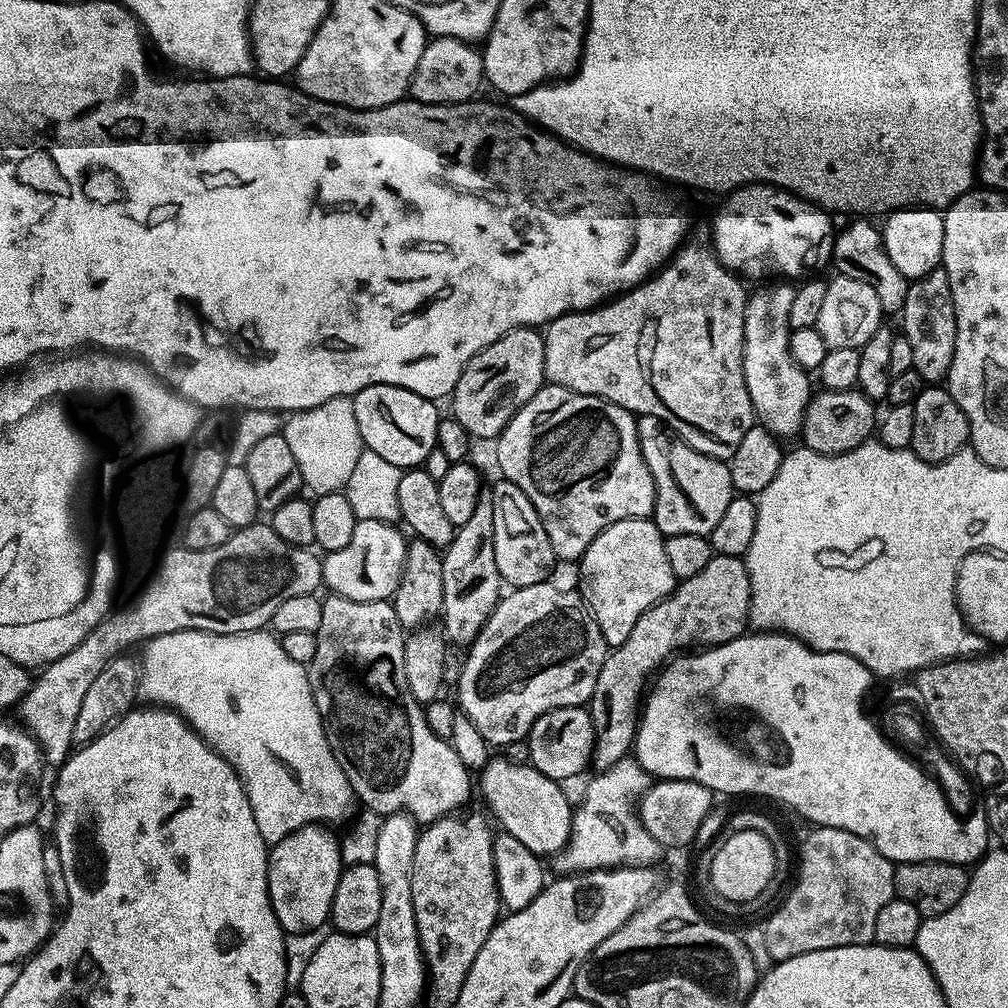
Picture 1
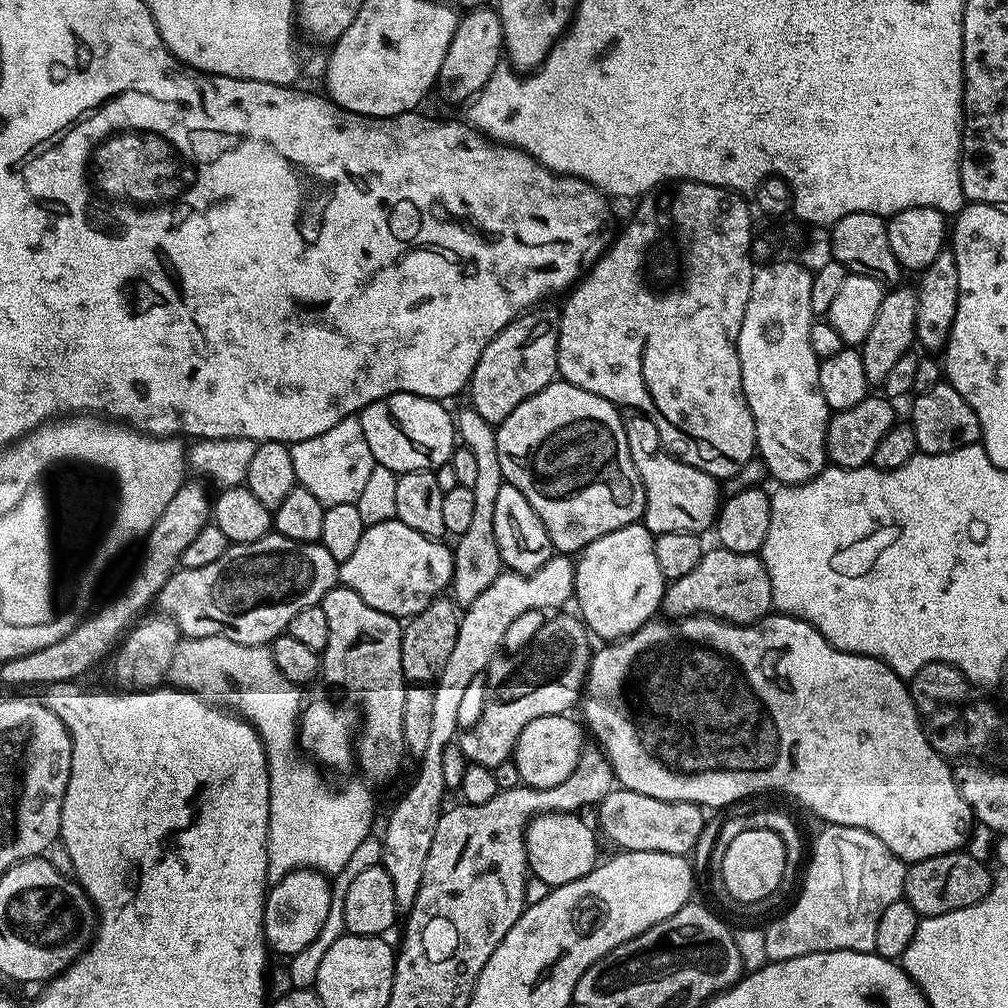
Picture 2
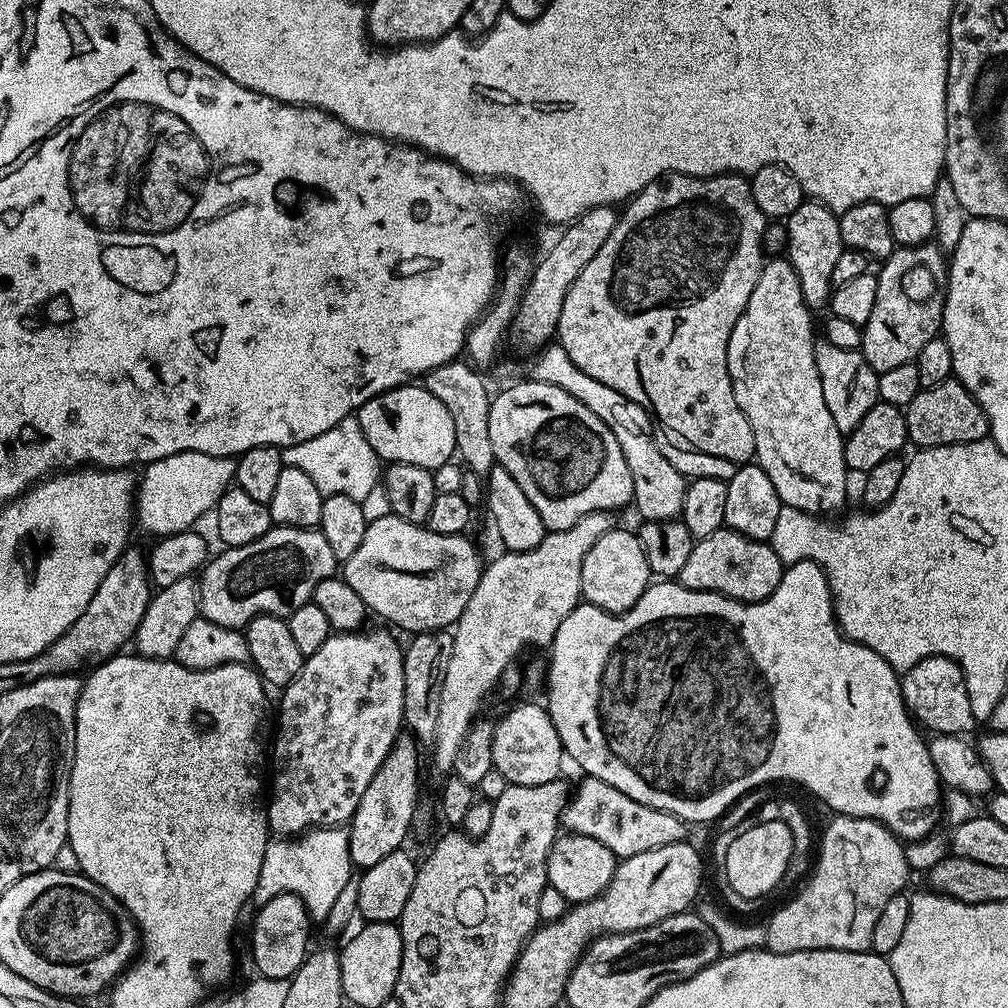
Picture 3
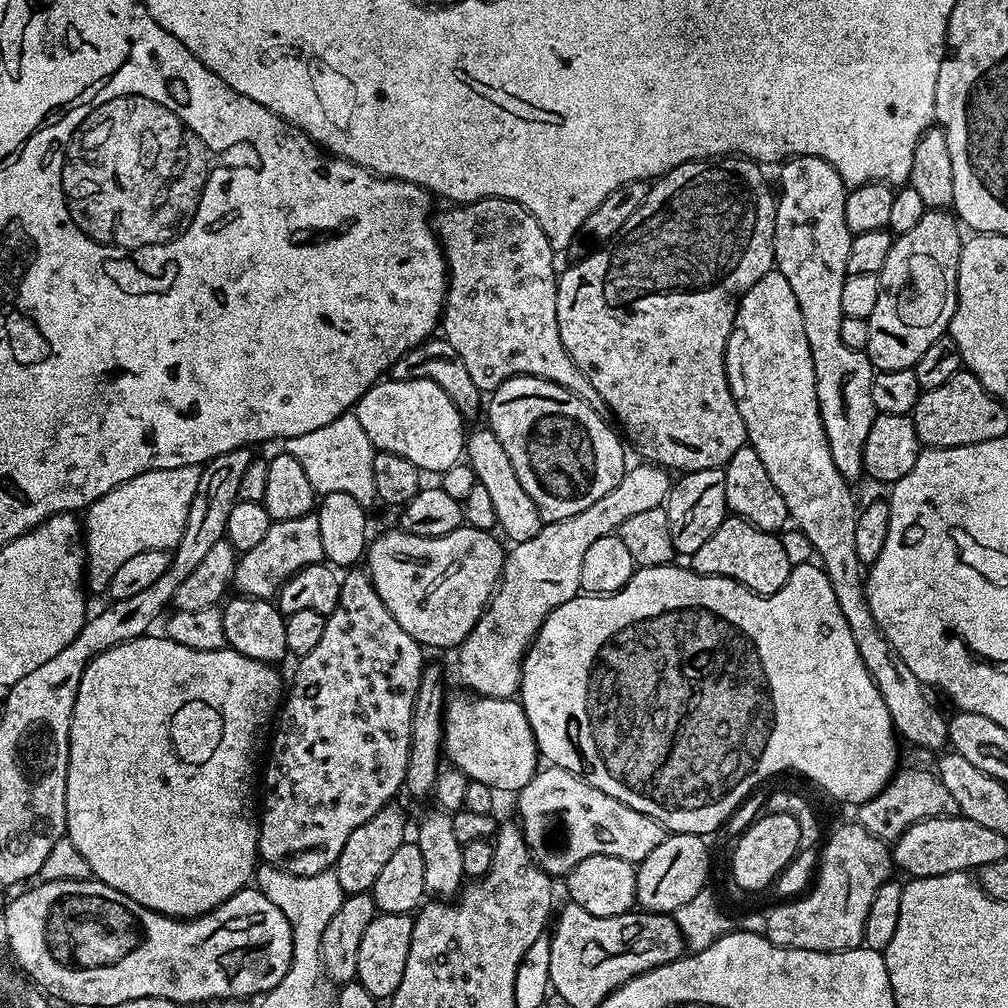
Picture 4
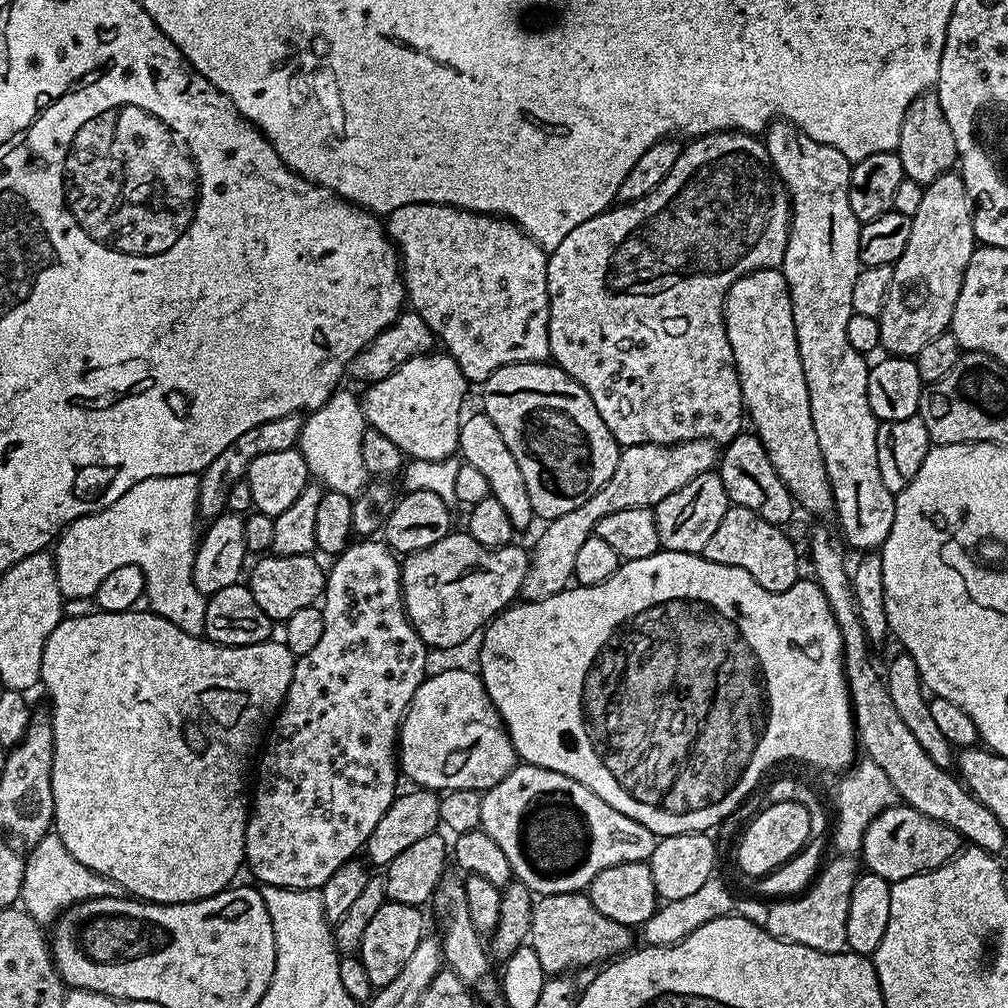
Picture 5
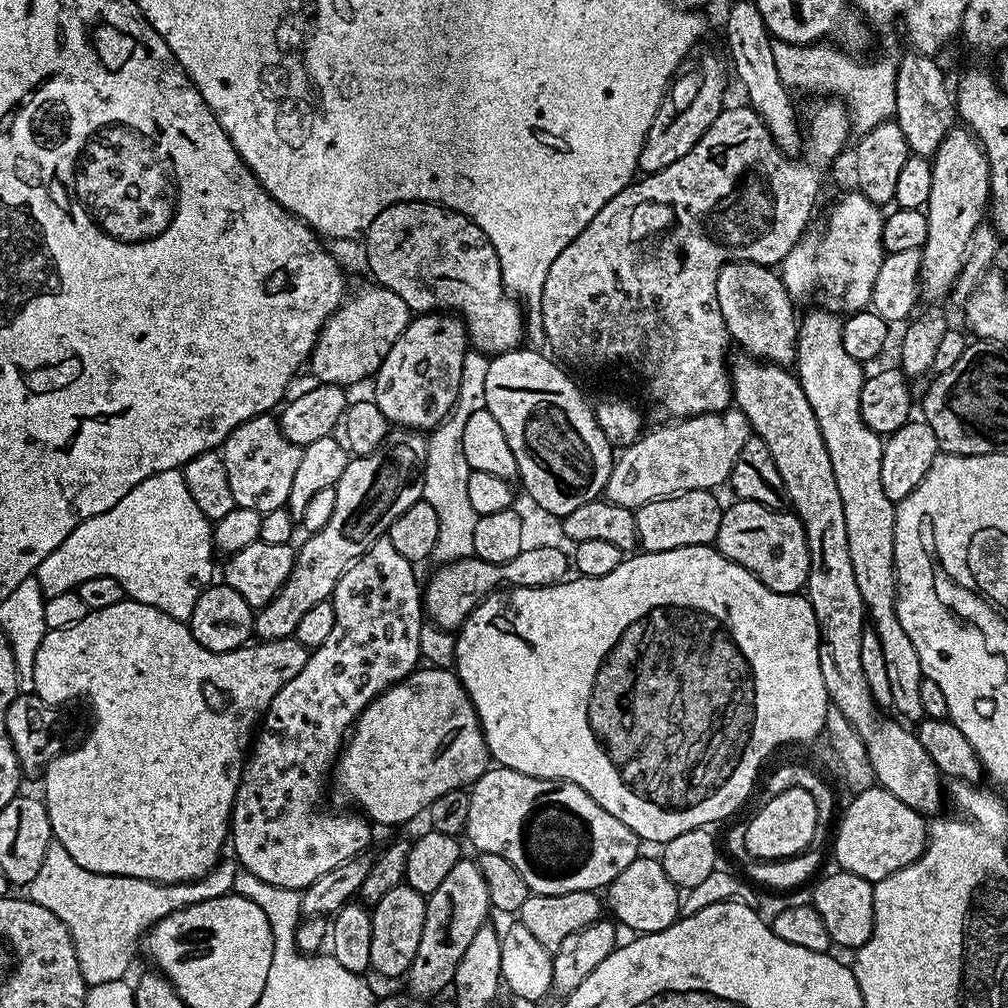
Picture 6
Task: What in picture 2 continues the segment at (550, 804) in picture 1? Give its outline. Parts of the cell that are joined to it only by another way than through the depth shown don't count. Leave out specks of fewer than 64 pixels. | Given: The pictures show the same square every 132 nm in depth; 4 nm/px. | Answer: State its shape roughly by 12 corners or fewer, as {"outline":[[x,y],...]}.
{"outline":[[575,812],[532,817],[528,870],[549,889],[596,867],[598,832]]}

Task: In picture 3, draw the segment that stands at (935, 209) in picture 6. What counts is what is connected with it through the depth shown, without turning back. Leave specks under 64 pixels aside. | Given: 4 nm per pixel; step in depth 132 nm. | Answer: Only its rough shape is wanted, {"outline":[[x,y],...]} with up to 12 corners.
{"outline":[[935,243],[879,265],[862,351],[878,374],[941,331]]}

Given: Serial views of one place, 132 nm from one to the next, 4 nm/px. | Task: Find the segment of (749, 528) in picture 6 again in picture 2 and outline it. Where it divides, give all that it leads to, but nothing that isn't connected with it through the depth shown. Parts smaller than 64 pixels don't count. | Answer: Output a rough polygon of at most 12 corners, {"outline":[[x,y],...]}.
{"outline":[[712,546],[665,587],[668,618],[769,615],[759,555]]}

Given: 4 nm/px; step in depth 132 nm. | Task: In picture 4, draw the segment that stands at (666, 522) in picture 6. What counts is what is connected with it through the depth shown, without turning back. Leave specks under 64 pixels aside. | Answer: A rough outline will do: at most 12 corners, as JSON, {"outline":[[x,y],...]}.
{"outline":[[724,468],[685,472],[666,501],[690,558],[729,515]]}

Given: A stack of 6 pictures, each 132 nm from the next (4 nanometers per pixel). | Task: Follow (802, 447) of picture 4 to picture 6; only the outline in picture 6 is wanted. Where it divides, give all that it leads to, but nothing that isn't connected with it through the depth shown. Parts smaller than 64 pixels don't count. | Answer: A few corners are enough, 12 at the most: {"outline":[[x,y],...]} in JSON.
{"outline":[[771,267],[718,274],[728,335],[761,362],[796,359],[798,315]]}

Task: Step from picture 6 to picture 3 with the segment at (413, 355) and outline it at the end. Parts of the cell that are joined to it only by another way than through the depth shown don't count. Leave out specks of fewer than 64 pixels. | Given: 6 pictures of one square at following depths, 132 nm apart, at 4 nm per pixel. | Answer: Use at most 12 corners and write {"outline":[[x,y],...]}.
{"outline":[[416,382],[358,410],[381,461],[433,470],[454,418]]}

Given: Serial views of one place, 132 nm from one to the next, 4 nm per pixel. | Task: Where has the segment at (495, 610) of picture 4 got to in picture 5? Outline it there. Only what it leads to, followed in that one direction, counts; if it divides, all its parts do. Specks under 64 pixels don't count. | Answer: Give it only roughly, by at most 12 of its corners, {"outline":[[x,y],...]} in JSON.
{"outline":[[711,442],[643,444],[578,510],[543,525],[523,595],[563,592],[596,524],[652,508],[718,464]]}

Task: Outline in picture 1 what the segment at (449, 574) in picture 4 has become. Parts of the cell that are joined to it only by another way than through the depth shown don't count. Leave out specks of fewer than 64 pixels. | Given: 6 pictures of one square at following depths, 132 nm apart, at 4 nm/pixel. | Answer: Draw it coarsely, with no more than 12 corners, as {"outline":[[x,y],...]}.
{"outline":[[357,520],[349,545],[323,557],[323,587],[363,604],[400,588],[405,533]]}

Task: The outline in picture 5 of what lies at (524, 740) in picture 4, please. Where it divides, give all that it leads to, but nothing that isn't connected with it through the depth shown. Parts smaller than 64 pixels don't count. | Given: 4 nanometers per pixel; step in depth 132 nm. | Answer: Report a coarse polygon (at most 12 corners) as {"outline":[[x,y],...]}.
{"outline":[[475,671],[434,672],[399,771],[437,794],[498,786],[516,747]]}

